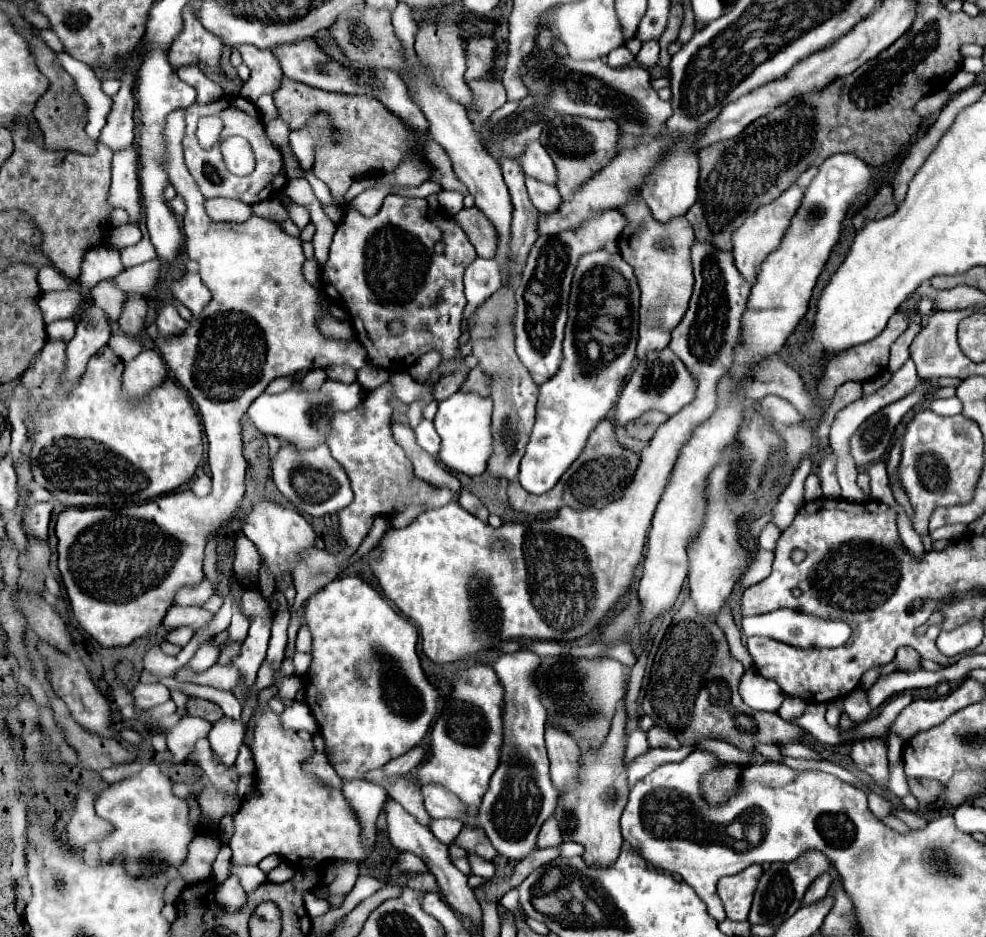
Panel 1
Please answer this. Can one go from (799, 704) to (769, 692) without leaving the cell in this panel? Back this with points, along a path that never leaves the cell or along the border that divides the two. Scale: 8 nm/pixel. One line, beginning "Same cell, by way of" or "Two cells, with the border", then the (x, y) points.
Two cells, with the border (777, 712), (777, 710), (779, 710), (779, 708), (781, 707), (783, 700), (785, 700), (786, 696)

